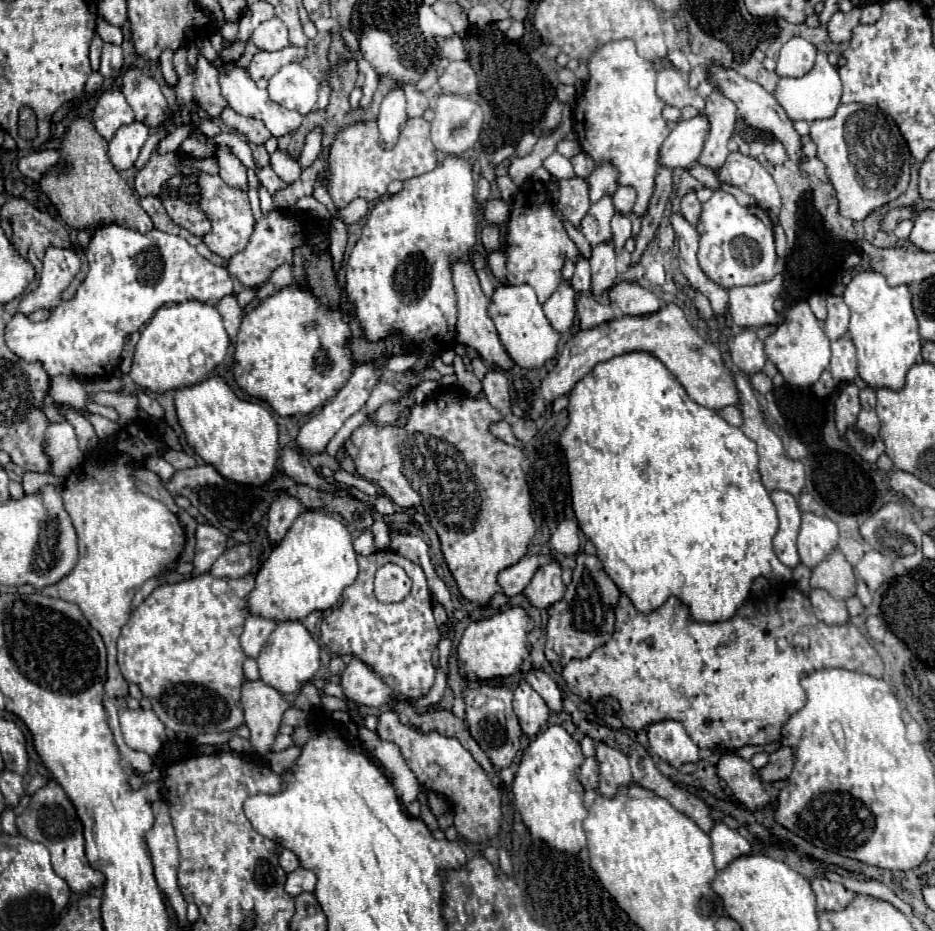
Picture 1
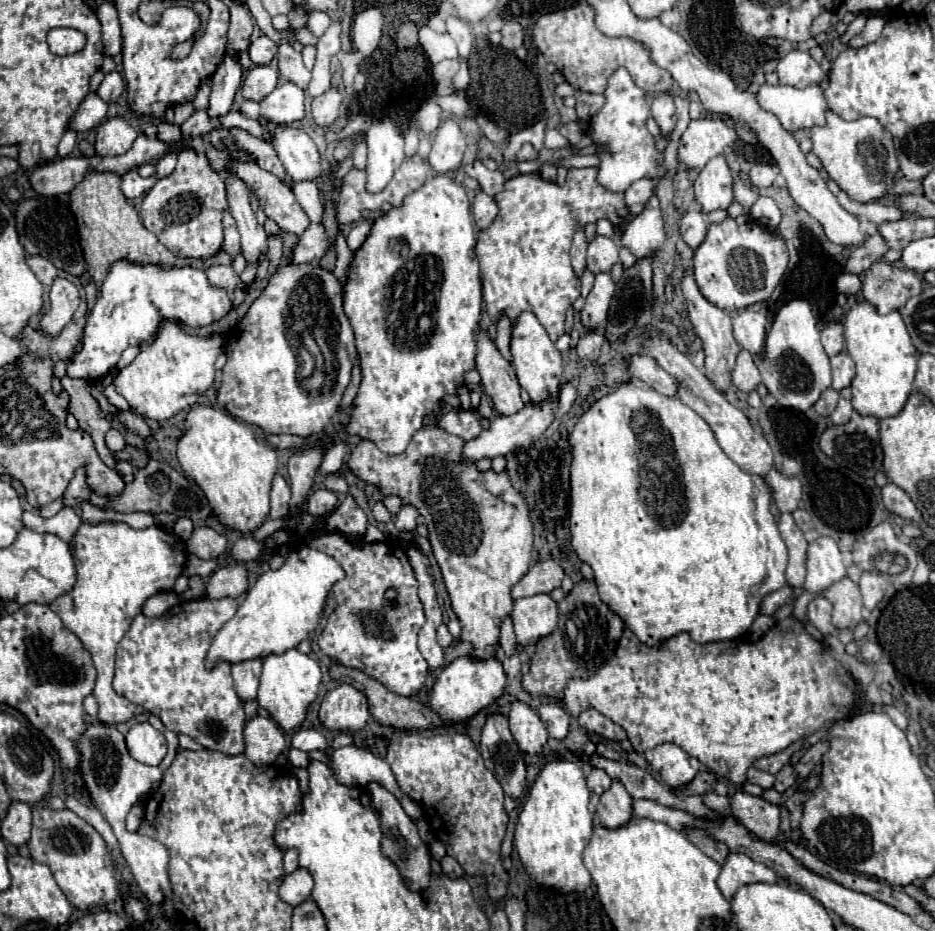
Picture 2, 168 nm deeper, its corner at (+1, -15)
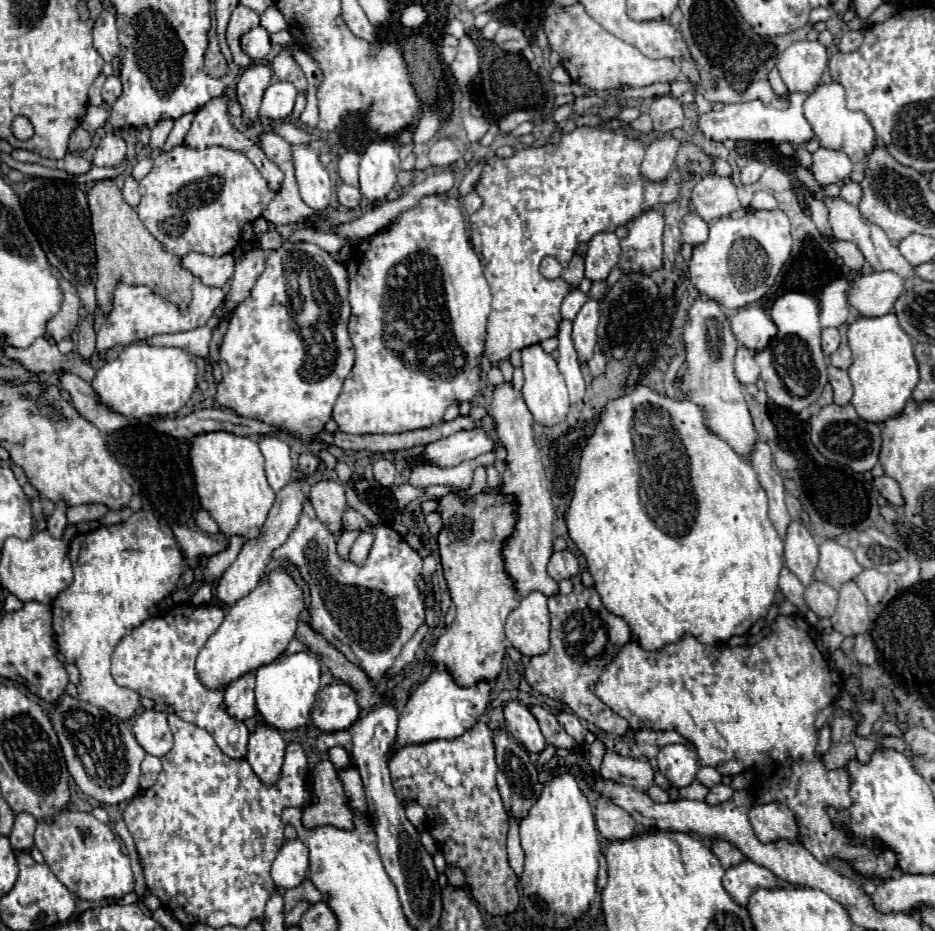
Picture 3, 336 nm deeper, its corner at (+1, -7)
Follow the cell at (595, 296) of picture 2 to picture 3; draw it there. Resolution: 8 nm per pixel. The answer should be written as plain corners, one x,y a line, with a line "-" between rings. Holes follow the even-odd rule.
587,300
573,320
573,344
579,356
579,364
587,364
593,356
597,344
597,324
599,324
599,302

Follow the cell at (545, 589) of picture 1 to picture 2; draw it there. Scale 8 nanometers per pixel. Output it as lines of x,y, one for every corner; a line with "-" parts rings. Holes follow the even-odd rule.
549,594
519,598
511,612
517,642
523,646
535,644
557,626
557,602

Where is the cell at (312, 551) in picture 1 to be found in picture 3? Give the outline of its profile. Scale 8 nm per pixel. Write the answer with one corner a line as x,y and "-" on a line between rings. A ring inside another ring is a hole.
285,570
271,572
253,592
249,592
227,610
223,624
201,648
195,666
201,684
211,690
225,690
241,676
255,672
259,666
271,664
293,640
301,610
301,590
293,582
293,578

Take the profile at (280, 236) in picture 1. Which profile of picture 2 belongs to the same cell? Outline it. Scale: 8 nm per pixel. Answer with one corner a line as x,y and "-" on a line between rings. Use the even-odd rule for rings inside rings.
211,266
209,270
205,270
207,276
209,276
209,282
211,284
217,284
217,288
223,288
223,290
243,290
247,292
251,284
245,284
239,274
233,270
233,266

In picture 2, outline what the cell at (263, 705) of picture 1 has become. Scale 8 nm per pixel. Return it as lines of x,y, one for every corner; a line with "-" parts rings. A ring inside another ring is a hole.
253,716
243,730
245,756
257,766
269,766
287,748
279,724
271,718

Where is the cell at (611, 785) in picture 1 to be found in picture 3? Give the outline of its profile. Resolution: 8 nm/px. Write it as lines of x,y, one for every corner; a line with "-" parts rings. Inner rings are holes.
607,798
597,800
595,822
597,822
597,828
599,828
601,836
603,836
603,840
607,840
607,842
611,842
611,840
627,840
637,830
635,820
623,808
617,808

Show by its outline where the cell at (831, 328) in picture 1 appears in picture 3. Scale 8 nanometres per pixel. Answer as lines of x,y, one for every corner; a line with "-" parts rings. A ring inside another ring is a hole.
823,328
823,336
821,336
821,346
823,346
823,354
829,358
837,348
839,348
839,330
837,328

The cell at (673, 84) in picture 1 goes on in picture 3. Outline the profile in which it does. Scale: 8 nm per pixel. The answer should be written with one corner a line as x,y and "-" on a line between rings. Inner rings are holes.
671,96
653,98
653,102
649,106
649,116
653,120
655,132
659,132
659,134
667,134
675,128
681,128
685,122
681,102
671,98

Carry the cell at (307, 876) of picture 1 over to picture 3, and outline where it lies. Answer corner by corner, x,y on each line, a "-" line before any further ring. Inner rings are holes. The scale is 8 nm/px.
299,838
285,840
271,868
273,882
287,890
299,886
309,872
309,850

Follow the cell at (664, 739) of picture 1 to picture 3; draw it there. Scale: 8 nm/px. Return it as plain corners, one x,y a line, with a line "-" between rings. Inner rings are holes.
669,744
659,750
657,768
673,786
689,786
695,780
699,768
697,752
691,752
683,744

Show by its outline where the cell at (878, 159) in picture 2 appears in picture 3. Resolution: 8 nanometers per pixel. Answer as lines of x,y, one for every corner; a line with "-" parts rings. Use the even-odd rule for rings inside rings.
821,82
805,100
803,104
805,118
813,126
815,138
821,146
845,152
853,162
863,162
865,156
871,152
873,144
877,144
877,134
869,124
863,112
847,110
845,106
845,90
837,82

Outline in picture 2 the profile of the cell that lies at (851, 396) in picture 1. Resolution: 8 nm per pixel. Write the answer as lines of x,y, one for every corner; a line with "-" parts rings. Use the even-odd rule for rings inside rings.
845,388
839,392
839,404
835,408
835,412
829,416
833,426
843,426
851,420
851,414
853,414
853,406
851,406
851,388

